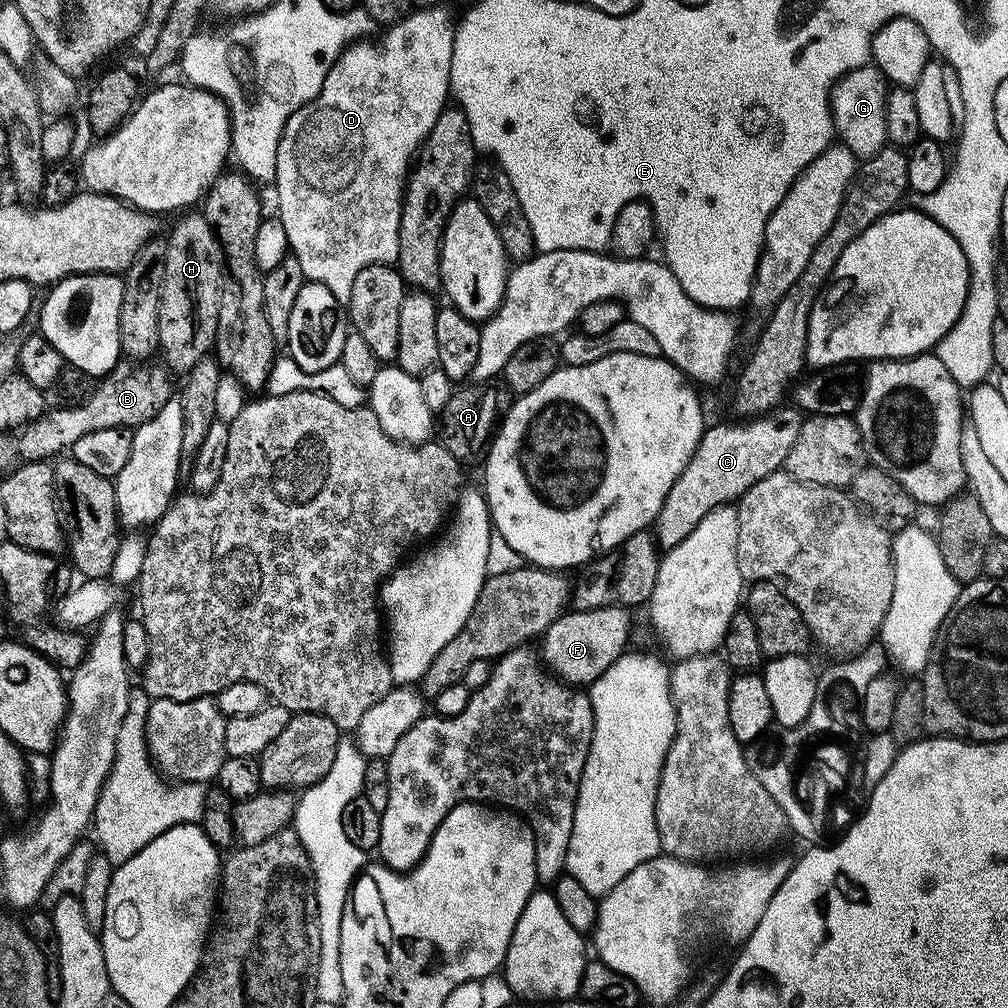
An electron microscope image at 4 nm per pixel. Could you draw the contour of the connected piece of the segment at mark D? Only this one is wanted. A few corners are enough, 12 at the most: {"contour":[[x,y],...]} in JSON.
{"contour":[[415,9],[341,51],[286,123],[276,200],[347,301],[400,259],[410,165],[456,24]]}

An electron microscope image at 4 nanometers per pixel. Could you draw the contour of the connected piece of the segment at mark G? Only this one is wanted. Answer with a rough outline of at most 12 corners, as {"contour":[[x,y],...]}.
{"contour":[[872,62],[832,87],[835,135],[857,158],[888,138],[890,84]]}

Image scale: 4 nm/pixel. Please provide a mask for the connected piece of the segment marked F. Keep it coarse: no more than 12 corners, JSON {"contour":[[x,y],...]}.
{"contour":[[627,608],[565,611],[542,660],[590,686],[628,647]]}

